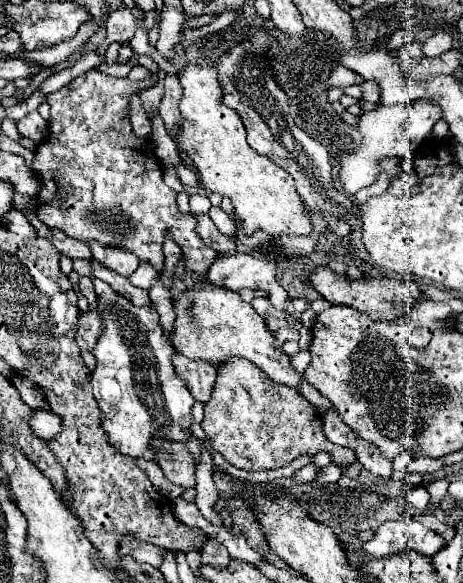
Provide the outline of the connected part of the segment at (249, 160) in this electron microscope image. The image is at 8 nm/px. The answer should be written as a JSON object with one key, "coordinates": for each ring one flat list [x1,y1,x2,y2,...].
{"coordinates":[[188,64,180,74,180,84,184,88,180,104,184,122,176,140,198,168,204,188,228,196,234,202,236,224,248,234,266,230,272,236,310,236,312,222,292,176,248,146,246,128,242,126,238,112,222,102,218,70]]}

